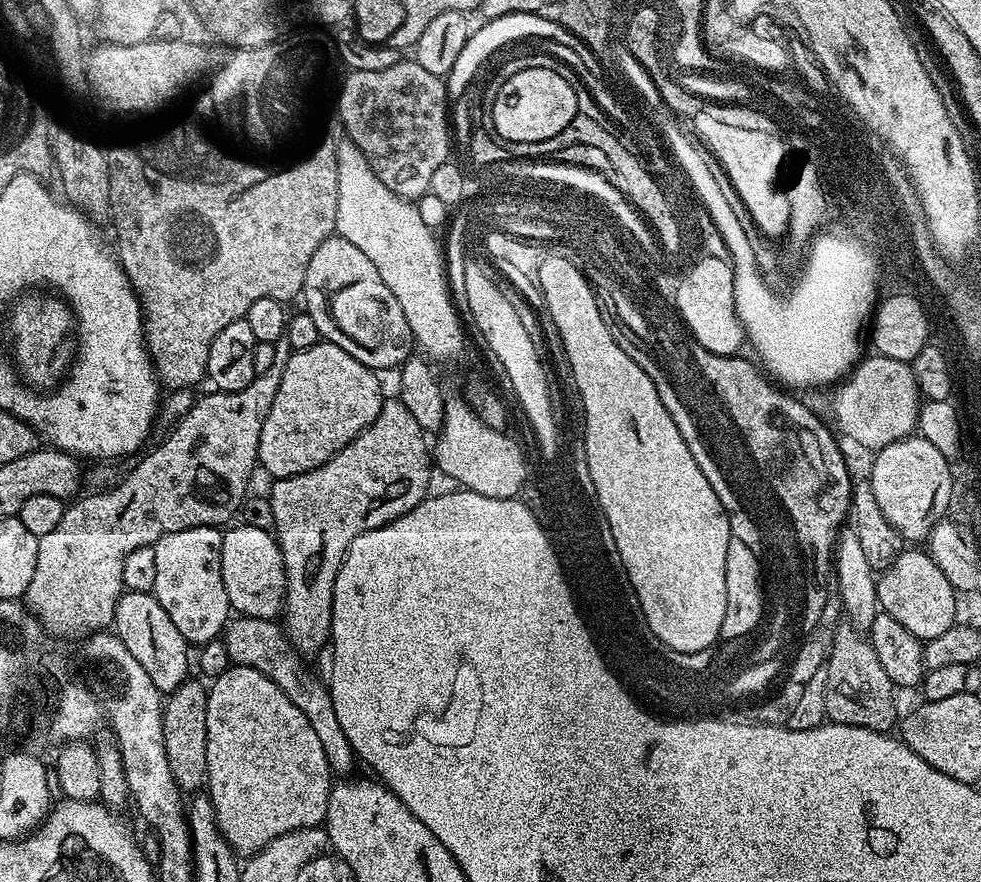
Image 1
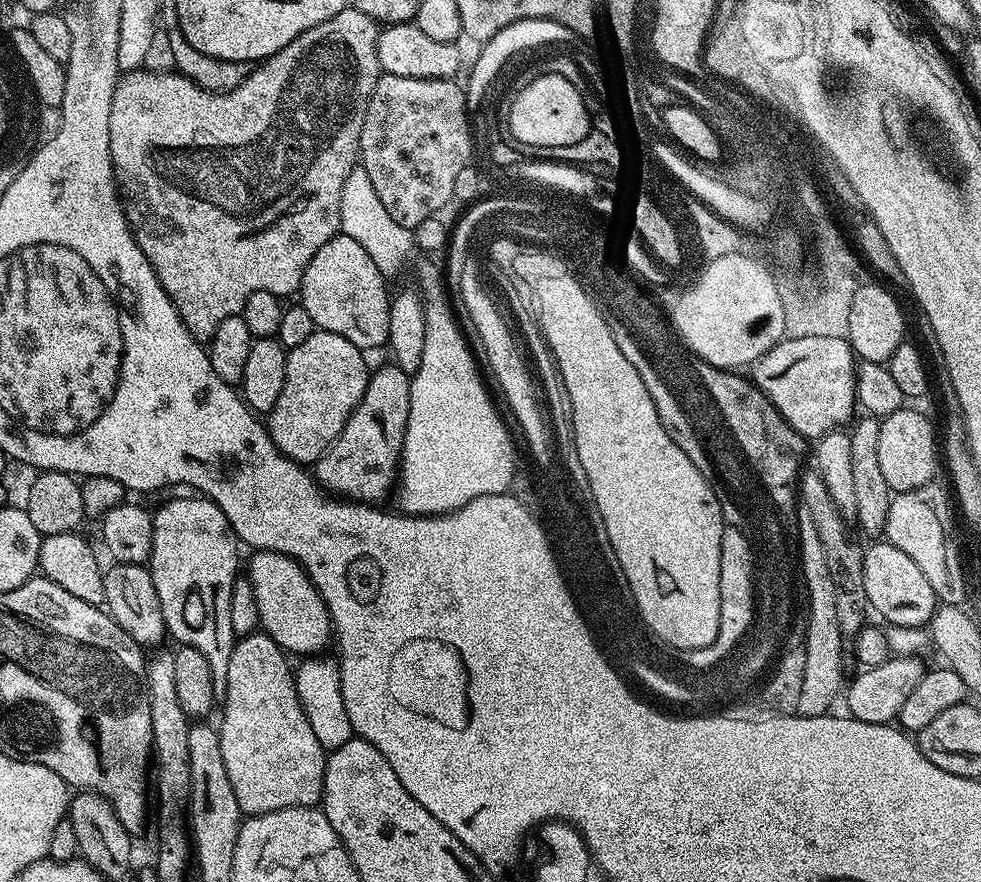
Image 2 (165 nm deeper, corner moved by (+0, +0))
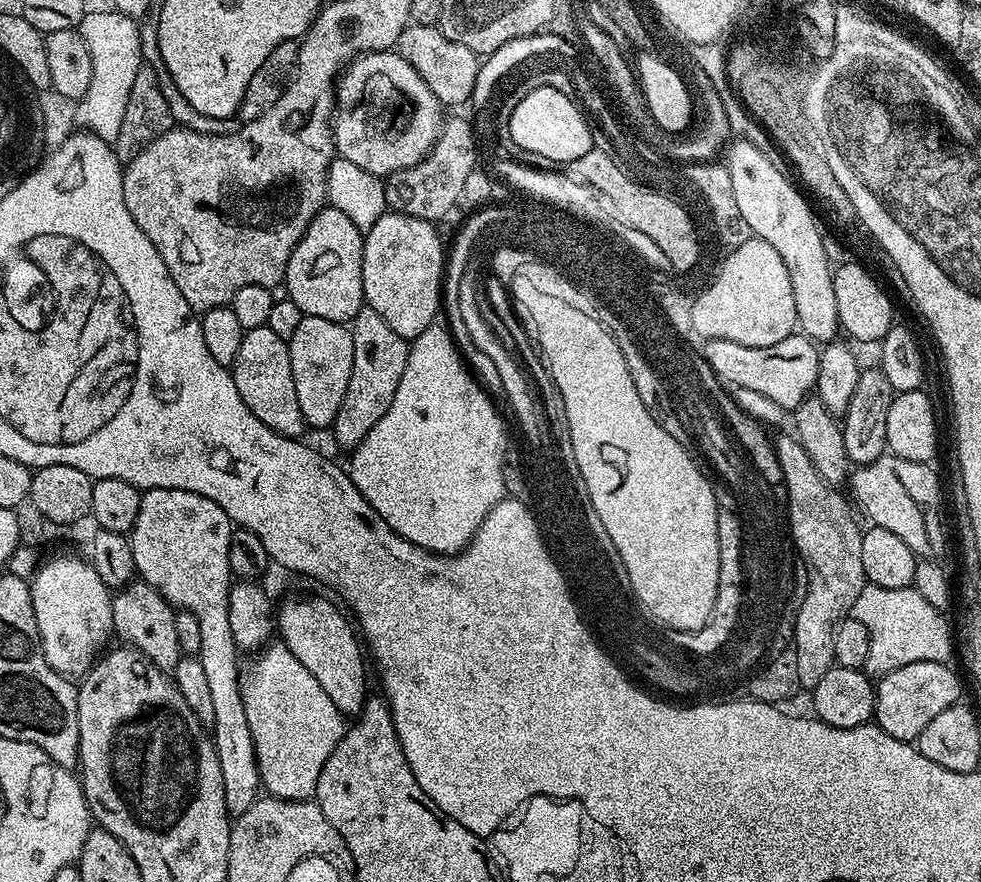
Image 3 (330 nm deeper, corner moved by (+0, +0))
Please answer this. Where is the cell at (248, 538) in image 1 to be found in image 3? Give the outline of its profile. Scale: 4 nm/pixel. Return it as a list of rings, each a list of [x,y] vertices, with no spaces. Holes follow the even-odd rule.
[[[296,596],[281,608],[279,605],[278,636],[290,654],[294,654],[294,658],[298,658],[298,662],[302,662],[302,666],[306,666],[306,670],[318,678],[318,686],[326,690],[330,702],[338,706],[340,713],[346,718],[355,718],[364,709],[370,689],[368,672],[364,669],[366,652],[361,637],[353,621],[345,616],[320,596]]]

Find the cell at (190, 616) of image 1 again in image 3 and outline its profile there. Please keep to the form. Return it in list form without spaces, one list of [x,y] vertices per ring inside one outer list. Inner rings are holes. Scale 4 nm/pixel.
[[[149,488],[140,497],[138,518],[130,533],[134,566],[139,579],[149,584],[158,594],[168,599],[169,604],[177,610],[189,612],[198,620],[202,632],[201,650],[198,653],[202,670],[206,673],[206,682],[210,689],[210,699],[214,706],[214,722],[210,725],[210,735],[216,745],[218,766],[222,766],[222,794],[226,798],[226,810],[229,817],[235,818],[246,814],[250,806],[262,792],[260,767],[256,761],[254,734],[250,734],[250,722],[246,722],[246,706],[242,702],[240,677],[242,668],[236,665],[238,646],[230,634],[230,613],[228,607],[228,590],[234,583],[232,568],[228,565],[230,538],[234,525],[229,520],[218,502],[202,498],[190,490],[177,488]]]

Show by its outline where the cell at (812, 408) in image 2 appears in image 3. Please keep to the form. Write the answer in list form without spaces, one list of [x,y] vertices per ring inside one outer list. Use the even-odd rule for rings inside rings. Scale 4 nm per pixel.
[[[793,334],[774,342],[774,346],[742,346],[726,338],[704,340],[702,355],[725,385],[758,390],[766,398],[774,398],[782,410],[794,410],[807,400],[818,378],[820,348],[803,334]]]

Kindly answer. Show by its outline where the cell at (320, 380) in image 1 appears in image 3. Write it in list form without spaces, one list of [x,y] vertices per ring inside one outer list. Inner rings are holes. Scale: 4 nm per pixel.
[[[304,316],[298,322],[298,330],[289,338],[290,366],[294,374],[294,390],[298,394],[298,406],[309,429],[327,429],[336,421],[338,406],[346,398],[346,386],[350,386],[350,370],[354,366],[354,338],[347,323],[330,318]]]

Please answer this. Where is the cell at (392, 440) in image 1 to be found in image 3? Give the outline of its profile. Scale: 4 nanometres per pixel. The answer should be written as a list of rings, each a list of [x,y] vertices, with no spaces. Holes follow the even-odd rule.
[[[363,307],[350,322],[354,338],[354,366],[350,370],[350,386],[346,386],[346,398],[342,398],[342,406],[338,406],[336,421],[330,425],[330,432],[347,450],[355,450],[364,441],[366,434],[374,430],[378,418],[390,410],[390,402],[394,402],[394,394],[398,390],[398,382],[402,382],[402,370],[406,370],[409,341],[404,340],[390,326],[386,326],[386,318],[373,308]]]

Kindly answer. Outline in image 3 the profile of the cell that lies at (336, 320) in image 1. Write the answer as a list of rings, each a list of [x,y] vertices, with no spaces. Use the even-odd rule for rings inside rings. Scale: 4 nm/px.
[[[325,206],[316,213],[306,234],[294,246],[286,266],[284,283],[289,287],[289,300],[297,304],[306,316],[351,322],[365,307],[362,290],[362,229],[354,226],[342,210]]]

